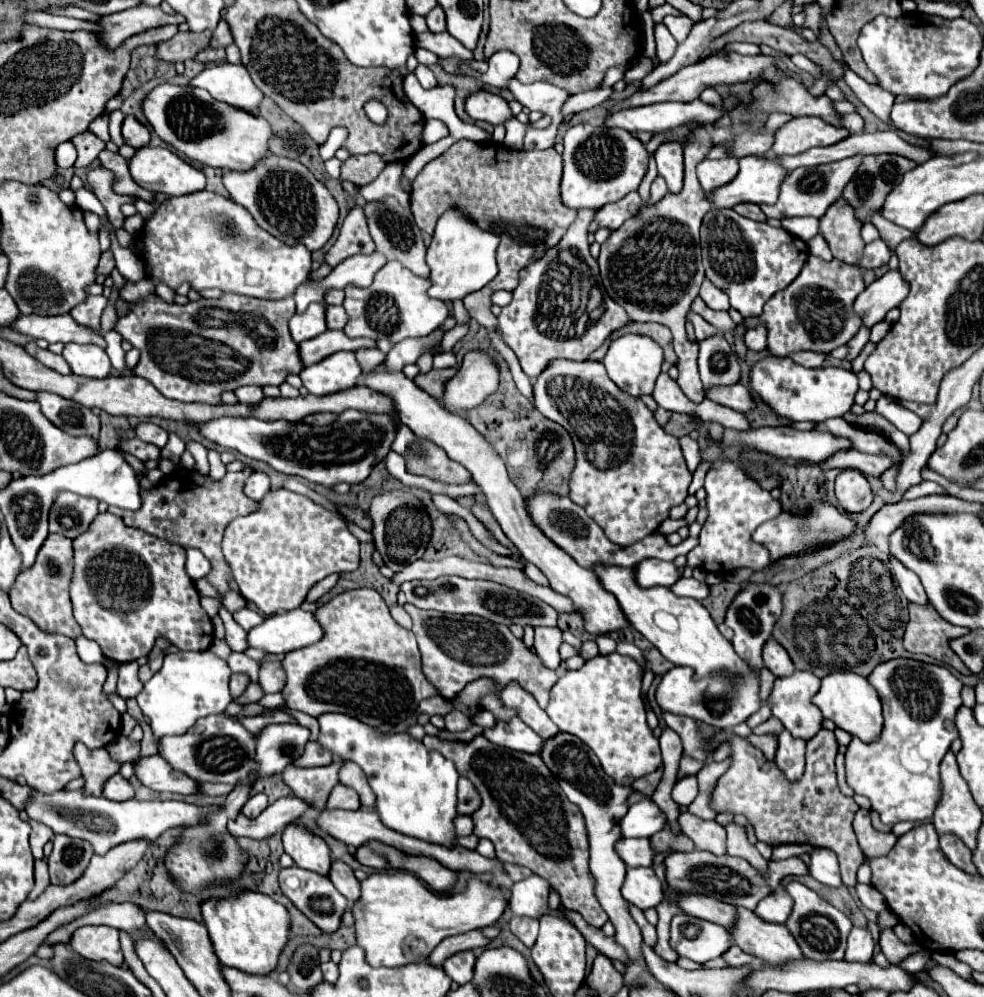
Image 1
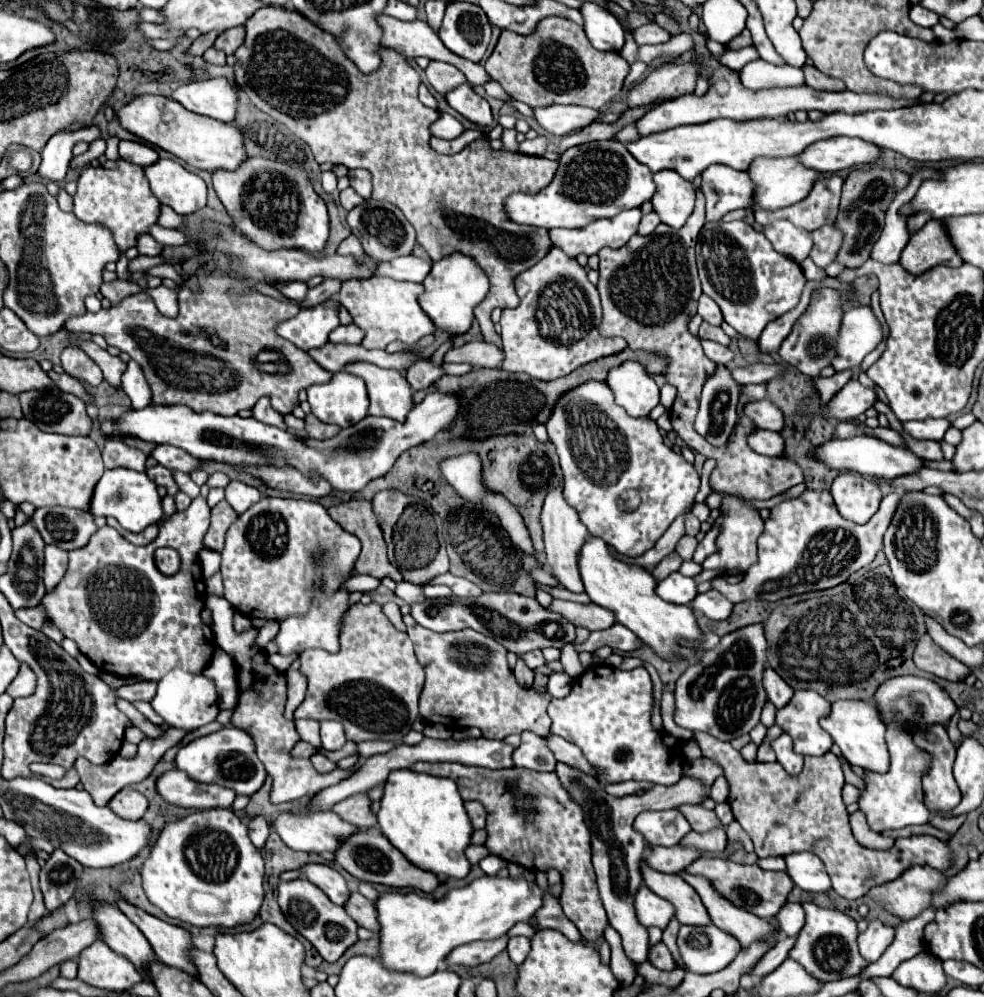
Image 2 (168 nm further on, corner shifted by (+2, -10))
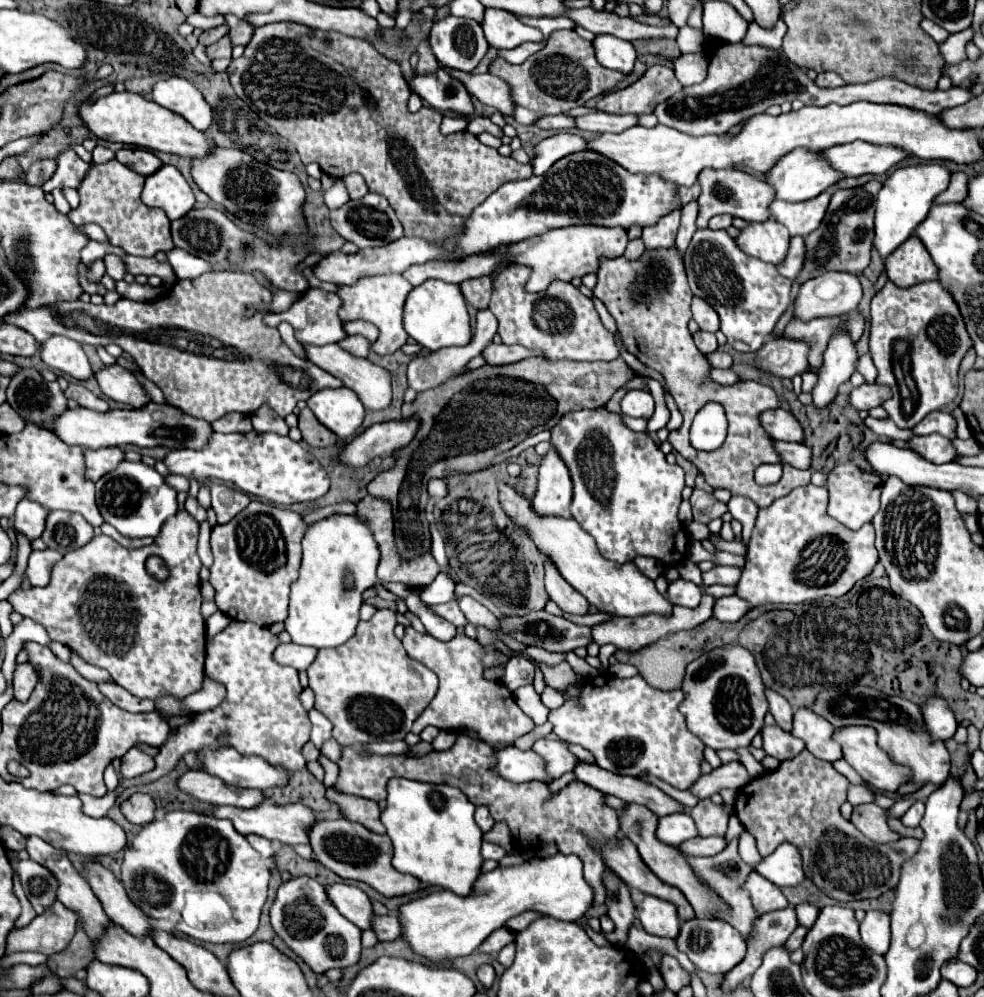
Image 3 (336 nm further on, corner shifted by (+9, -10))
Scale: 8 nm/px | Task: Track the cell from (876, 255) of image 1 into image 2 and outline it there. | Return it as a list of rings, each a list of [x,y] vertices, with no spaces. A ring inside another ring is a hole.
[[[933,169],[919,171],[917,175],[911,177],[909,185],[895,195],[895,199],[889,205],[887,215],[885,215],[883,233],[881,233],[879,241],[873,245],[873,251],[871,251],[871,259],[873,261],[879,261],[879,263],[895,263],[895,261],[899,261],[899,255],[901,255],[903,247],[909,241],[907,223],[905,223],[907,217],[899,215],[899,211],[901,211],[901,205],[905,205],[905,203],[909,203],[913,199],[915,191],[919,189],[919,185],[925,179],[937,179],[937,173]]]

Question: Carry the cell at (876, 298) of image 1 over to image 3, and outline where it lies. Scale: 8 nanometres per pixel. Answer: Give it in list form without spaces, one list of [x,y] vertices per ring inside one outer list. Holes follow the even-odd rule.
[[[838,331],[824,351],[824,365],[818,369],[818,383],[812,389],[814,407],[826,409],[838,395],[838,387],[846,383],[856,369],[856,347],[846,331]]]

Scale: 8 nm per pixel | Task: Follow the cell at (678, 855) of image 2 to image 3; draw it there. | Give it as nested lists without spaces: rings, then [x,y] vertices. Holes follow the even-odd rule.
[[[694,837],[688,839],[686,843],[682,843],[678,849],[682,855],[696,855],[696,857],[704,857],[704,855],[716,855],[726,847],[726,837]]]

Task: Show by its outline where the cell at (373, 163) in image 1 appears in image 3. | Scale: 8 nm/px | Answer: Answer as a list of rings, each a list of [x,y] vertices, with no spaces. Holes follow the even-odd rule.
[[[348,175],[348,177],[344,177],[344,183],[350,193],[350,199],[360,199],[368,193],[368,187],[360,175]]]

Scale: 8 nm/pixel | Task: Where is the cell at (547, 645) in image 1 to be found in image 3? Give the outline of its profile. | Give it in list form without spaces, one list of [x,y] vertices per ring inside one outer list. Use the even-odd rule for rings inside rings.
[[[512,657],[506,665],[502,683],[504,683],[504,687],[508,687],[510,693],[514,693],[518,687],[532,685],[534,683],[534,665],[526,657]]]

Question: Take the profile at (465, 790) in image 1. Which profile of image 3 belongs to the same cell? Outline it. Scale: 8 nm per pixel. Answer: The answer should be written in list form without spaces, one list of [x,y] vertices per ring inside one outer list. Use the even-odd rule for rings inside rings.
[[[476,807],[476,823],[478,823],[478,827],[486,833],[488,829],[492,829],[494,827],[494,819],[492,819],[492,815],[488,813],[488,809],[486,807]]]

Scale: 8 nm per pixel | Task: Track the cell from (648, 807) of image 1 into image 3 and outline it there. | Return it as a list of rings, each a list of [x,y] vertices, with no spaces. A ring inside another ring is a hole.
[[[672,813],[672,815],[660,817],[656,835],[660,841],[664,841],[672,847],[678,847],[680,843],[696,837],[698,831],[696,831],[694,819],[688,813]]]

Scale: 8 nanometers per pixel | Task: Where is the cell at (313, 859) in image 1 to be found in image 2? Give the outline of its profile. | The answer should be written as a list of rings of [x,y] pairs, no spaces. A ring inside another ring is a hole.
[[[307,863],[307,867],[303,867],[301,871],[313,885],[317,885],[321,891],[325,891],[325,895],[333,903],[343,905],[347,901],[347,897],[349,897],[347,883],[335,869],[327,867],[327,865],[319,865],[319,863]]]

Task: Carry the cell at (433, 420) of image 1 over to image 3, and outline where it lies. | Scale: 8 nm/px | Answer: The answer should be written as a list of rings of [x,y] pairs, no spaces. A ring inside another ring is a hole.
[[[304,345],[304,351],[306,351],[306,359],[312,361],[314,365],[318,365],[320,369],[328,371],[330,375],[338,377],[348,389],[356,391],[356,395],[360,395],[360,401],[364,403],[366,409],[384,409],[390,405],[392,401],[392,387],[390,387],[390,373],[384,371],[382,367],[370,363],[368,359],[362,359],[362,357],[354,357],[350,355],[348,351],[344,351],[340,345],[322,345],[322,347],[316,347],[316,345]]]

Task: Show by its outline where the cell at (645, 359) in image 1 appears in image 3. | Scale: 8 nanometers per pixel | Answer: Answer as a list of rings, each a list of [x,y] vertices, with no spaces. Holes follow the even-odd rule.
[[[628,391],[622,399],[622,415],[650,419],[654,413],[654,399],[648,391]]]

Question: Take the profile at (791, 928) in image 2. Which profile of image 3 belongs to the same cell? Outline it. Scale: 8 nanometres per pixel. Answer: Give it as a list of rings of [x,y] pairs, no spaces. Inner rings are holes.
[[[798,905],[796,907],[796,915],[798,915],[798,923],[804,927],[812,927],[812,923],[816,921],[816,915],[820,913],[818,907],[812,905]]]

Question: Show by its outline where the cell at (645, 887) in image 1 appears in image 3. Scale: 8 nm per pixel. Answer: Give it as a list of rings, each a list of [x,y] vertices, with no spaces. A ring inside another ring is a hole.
[[[646,895],[644,901],[636,907],[636,911],[638,911],[638,919],[642,921],[644,929],[650,935],[676,939],[676,935],[680,933],[682,921],[680,921],[678,911],[672,903]]]

